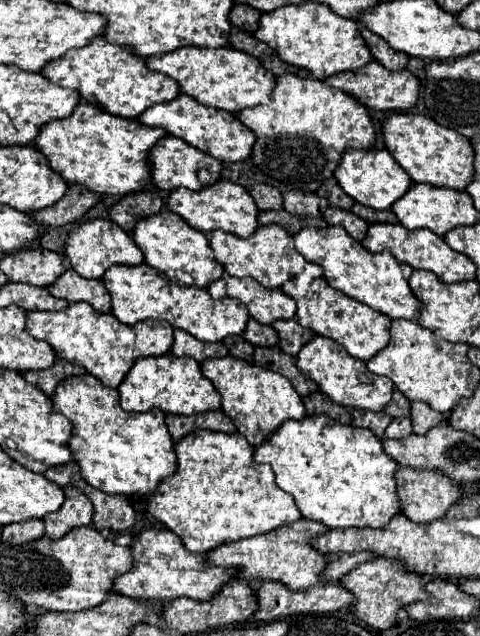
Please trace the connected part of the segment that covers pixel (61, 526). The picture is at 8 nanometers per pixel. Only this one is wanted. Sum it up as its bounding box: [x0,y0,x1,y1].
[44,486,94,540]

